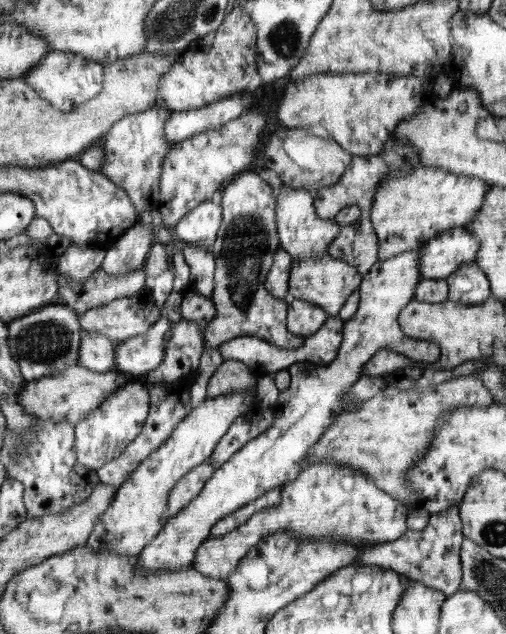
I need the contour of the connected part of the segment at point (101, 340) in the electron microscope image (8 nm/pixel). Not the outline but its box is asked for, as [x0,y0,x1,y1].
[78,331,117,373]

